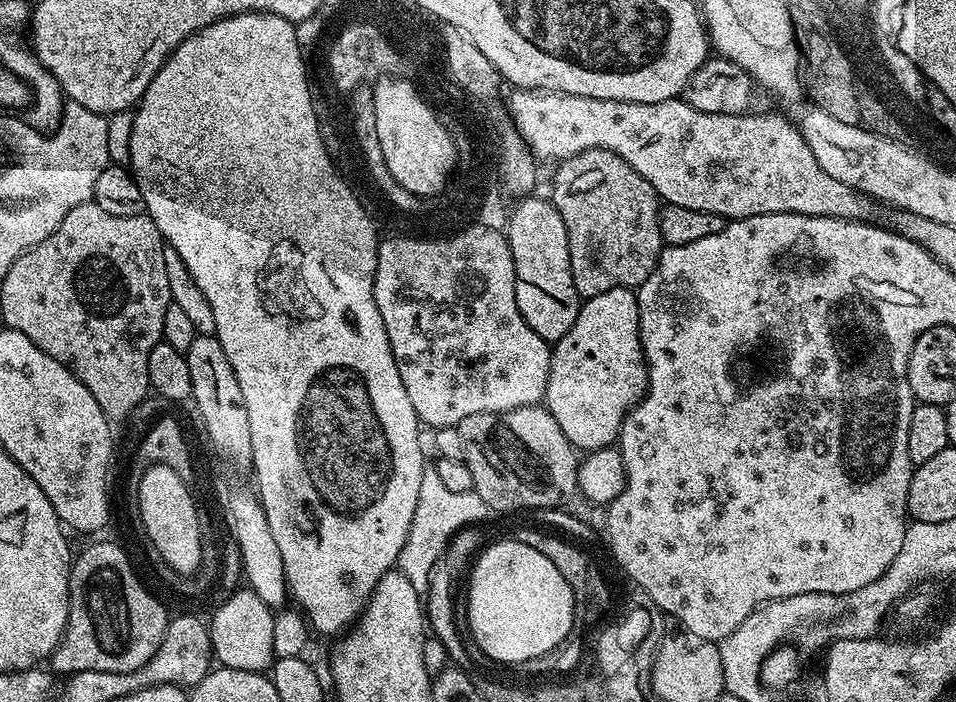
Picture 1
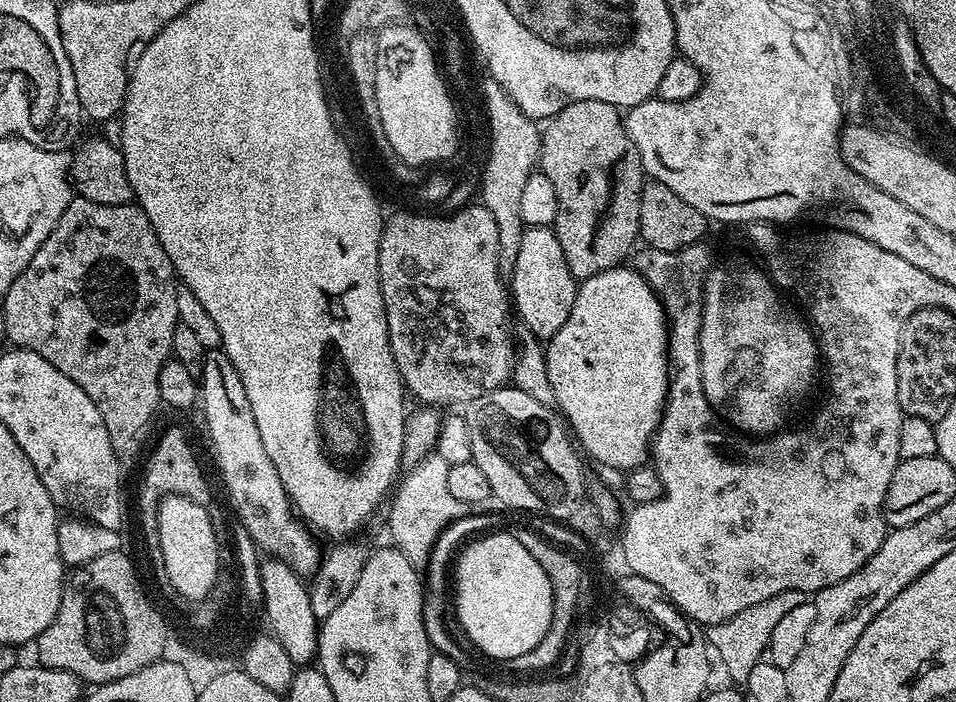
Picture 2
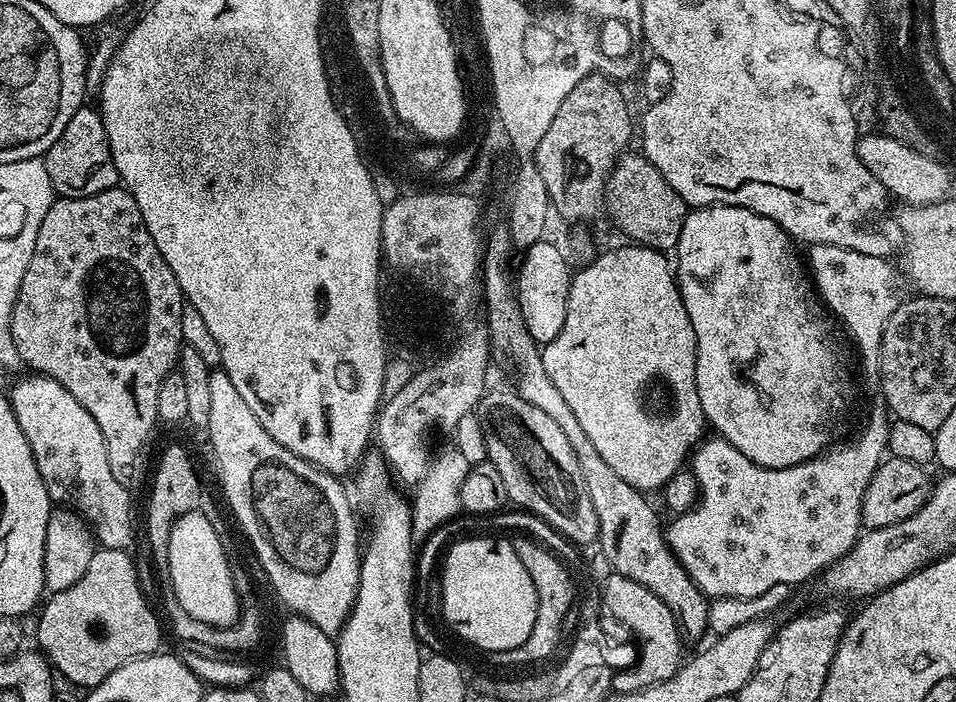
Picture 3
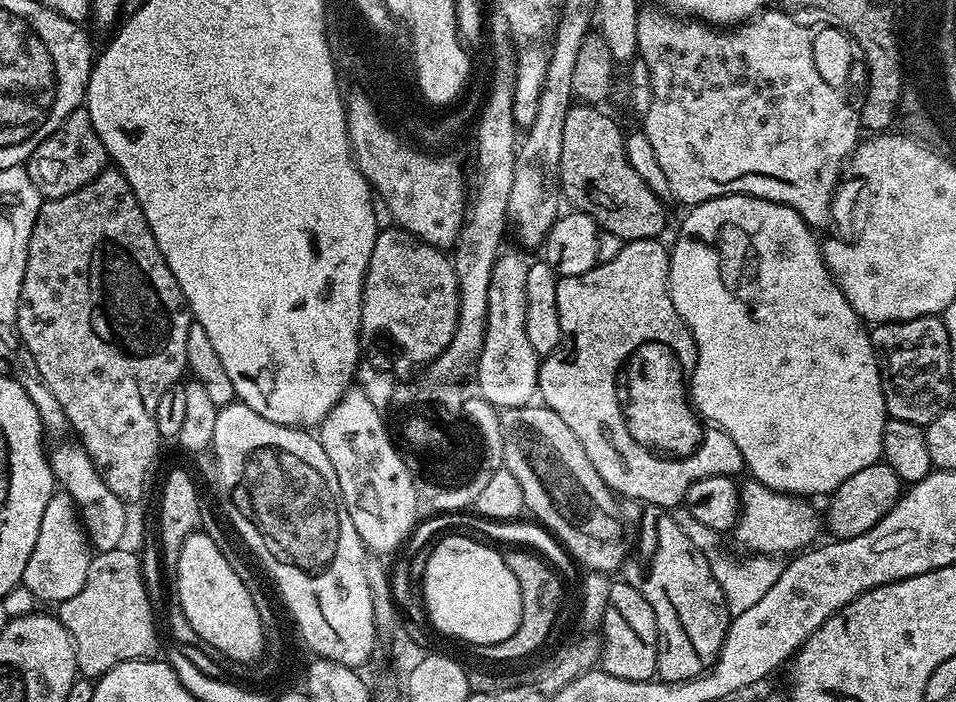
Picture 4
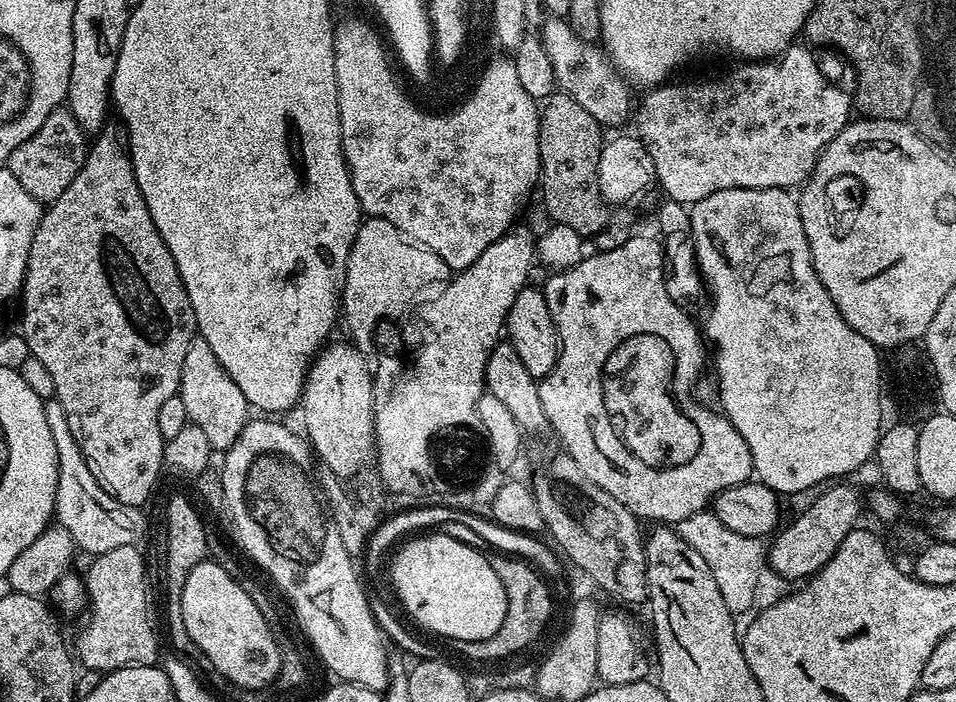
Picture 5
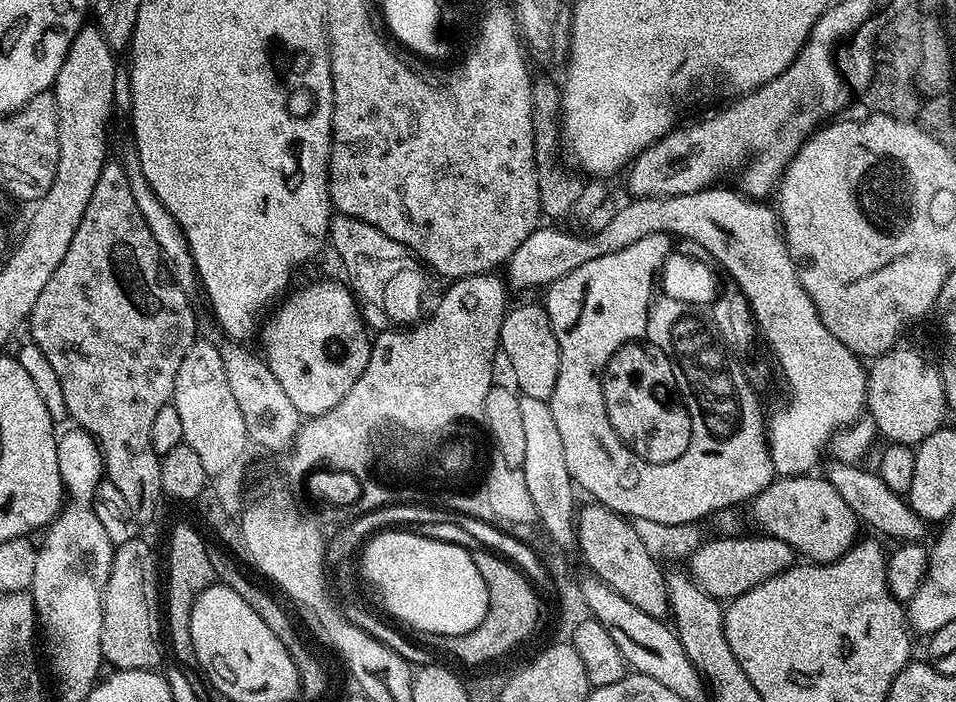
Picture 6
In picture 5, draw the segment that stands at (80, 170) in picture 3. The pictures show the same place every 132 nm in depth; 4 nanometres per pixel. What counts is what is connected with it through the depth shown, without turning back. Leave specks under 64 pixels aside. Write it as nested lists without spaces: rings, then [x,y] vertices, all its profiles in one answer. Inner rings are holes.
[[[61,106],[49,114],[44,125],[29,140],[10,154],[6,168],[22,182],[22,190],[26,190],[33,201],[40,203],[41,200],[41,205],[47,206],[62,195],[70,182],[74,182],[74,174],[78,174],[88,156],[89,143],[89,137],[72,111]]]

